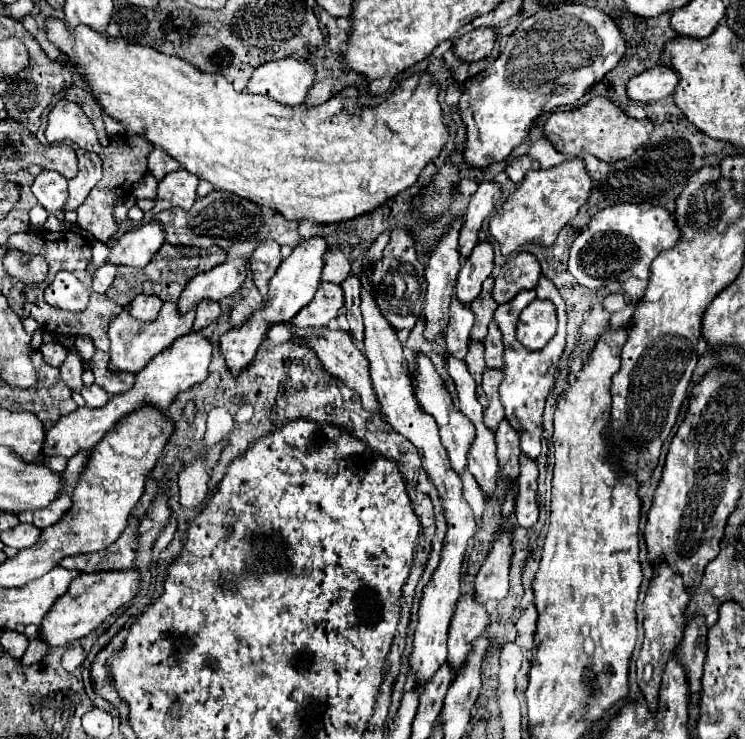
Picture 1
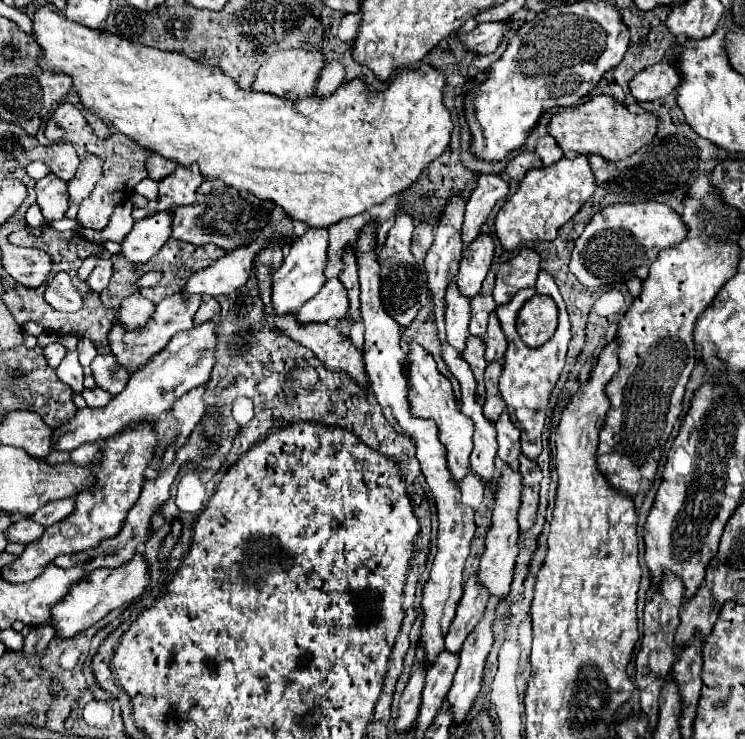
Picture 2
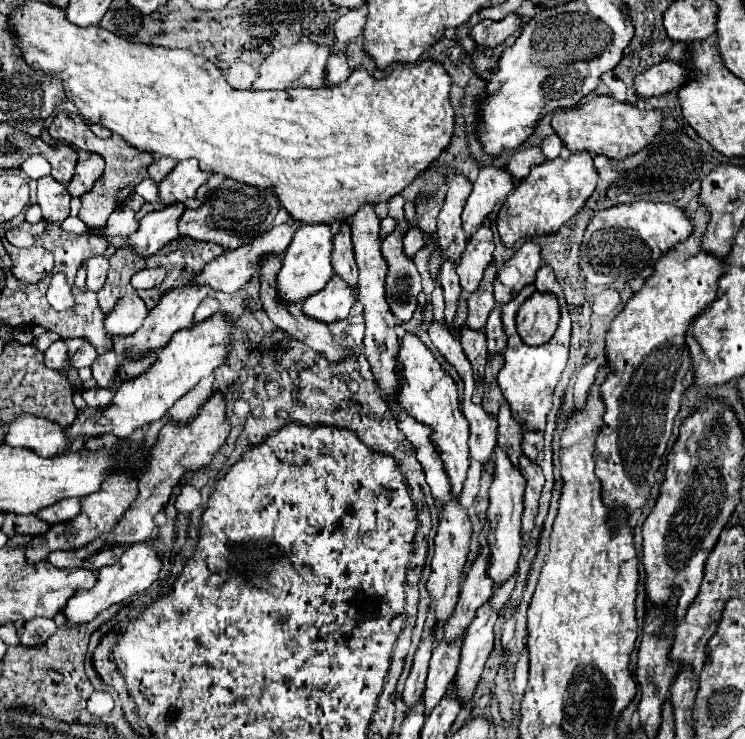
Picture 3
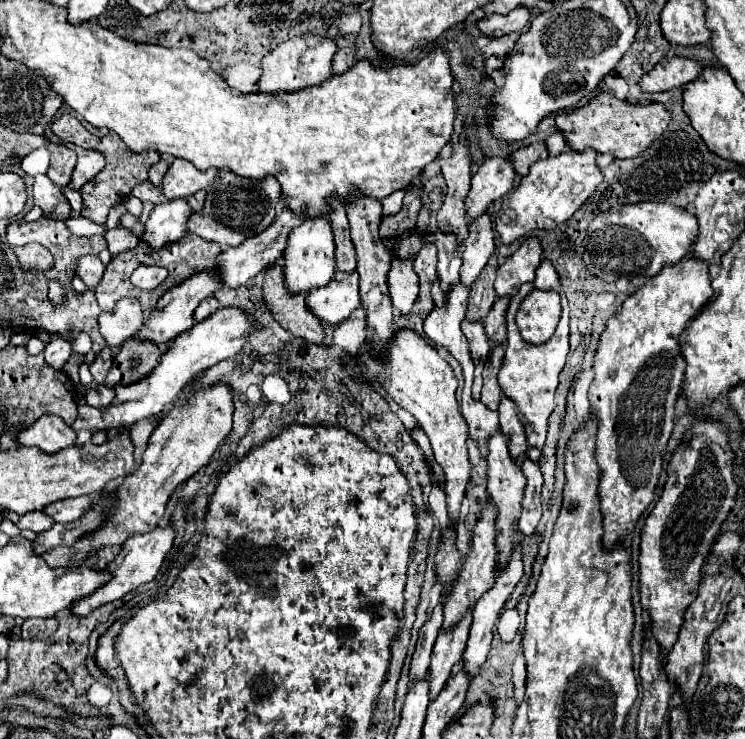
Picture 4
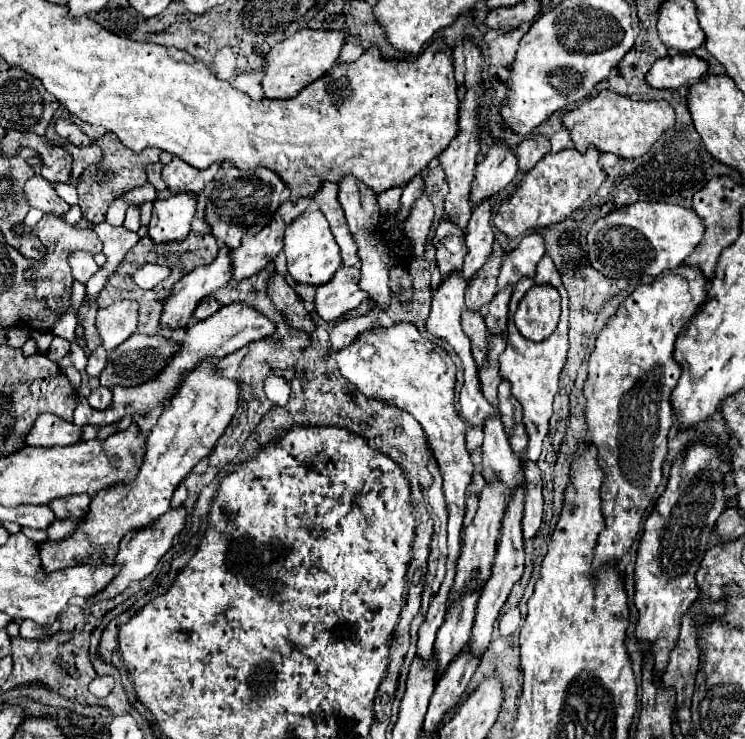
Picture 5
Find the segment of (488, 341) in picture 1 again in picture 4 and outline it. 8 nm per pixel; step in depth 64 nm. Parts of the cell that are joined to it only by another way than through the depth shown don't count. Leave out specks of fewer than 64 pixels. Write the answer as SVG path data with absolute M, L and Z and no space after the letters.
M508 296L498 298L492 306L492 310L488 312L488 316L484 318L486 334L494 344L502 344L506 340L506 308L508 308L508 302L510 302Z

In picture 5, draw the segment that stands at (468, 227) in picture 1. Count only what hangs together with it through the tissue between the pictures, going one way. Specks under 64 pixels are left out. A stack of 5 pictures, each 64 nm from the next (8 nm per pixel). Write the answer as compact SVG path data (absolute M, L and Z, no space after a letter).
M502 140L494 142L488 148L484 160L478 162L476 178L472 182L472 192L470 192L472 206L508 186L514 180L516 172L518 172L516 154L510 152L510 148Z

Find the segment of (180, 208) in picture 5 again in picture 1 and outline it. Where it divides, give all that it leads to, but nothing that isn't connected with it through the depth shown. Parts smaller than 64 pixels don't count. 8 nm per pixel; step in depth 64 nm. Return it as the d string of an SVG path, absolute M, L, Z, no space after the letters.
M150 220L122 234L116 246L110 250L108 262L116 266L124 264L144 268L152 260L152 256L160 250L162 244L164 244L162 224L160 220Z

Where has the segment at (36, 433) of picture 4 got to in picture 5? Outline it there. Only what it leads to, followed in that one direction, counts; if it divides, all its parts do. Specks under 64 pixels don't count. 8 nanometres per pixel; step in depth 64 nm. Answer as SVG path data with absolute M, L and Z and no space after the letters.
M40 414L30 434L26 436L28 446L70 446L82 440L82 428L62 420L56 414Z

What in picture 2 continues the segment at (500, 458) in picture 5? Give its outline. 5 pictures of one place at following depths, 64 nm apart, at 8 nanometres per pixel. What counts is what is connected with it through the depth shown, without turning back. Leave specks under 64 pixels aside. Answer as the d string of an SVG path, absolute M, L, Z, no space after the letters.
M506 464L500 472L500 478L496 482L496 490L494 490L494 510L492 510L492 526L486 532L486 550L480 558L480 570L478 570L478 578L480 582L490 590L490 594L502 598L510 592L510 582L512 582L512 574L514 574L514 564L518 558L518 524L516 524L516 514L520 510L520 488L524 488L520 474L510 470Z

